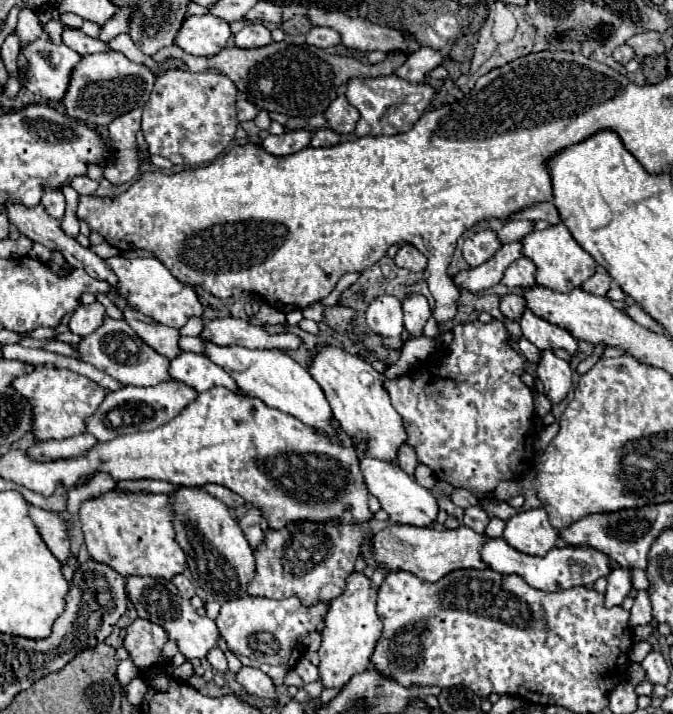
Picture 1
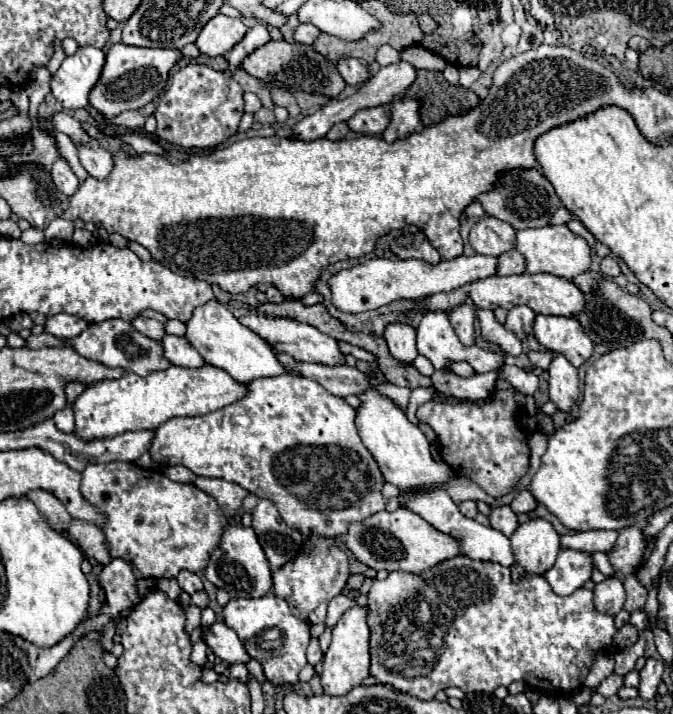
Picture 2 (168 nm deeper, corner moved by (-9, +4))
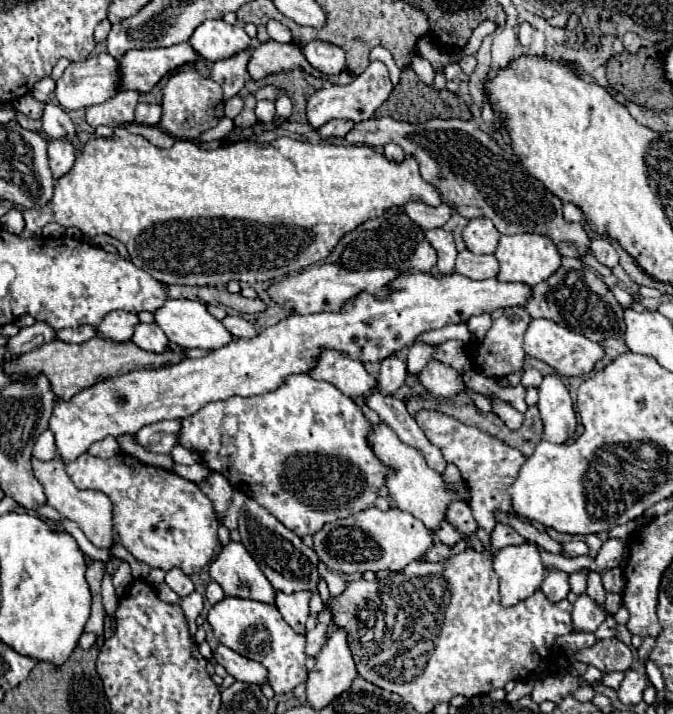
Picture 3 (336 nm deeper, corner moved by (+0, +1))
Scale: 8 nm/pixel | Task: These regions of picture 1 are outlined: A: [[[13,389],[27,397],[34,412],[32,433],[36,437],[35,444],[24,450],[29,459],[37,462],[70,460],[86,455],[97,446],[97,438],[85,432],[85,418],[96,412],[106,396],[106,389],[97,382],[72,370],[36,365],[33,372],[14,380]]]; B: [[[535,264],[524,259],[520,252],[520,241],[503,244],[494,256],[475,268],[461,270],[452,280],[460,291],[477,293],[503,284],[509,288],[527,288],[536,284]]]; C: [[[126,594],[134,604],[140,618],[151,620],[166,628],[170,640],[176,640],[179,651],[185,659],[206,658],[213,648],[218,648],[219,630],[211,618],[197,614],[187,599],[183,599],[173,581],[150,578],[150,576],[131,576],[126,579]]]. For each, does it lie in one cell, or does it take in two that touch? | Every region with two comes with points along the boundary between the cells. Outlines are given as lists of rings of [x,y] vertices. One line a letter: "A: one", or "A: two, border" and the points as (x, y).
A: two, border (84, 432), (82, 431), (64, 439), (36, 439)
B: two, border (521, 257), (517, 257), (503, 269), (500, 282)
C: one

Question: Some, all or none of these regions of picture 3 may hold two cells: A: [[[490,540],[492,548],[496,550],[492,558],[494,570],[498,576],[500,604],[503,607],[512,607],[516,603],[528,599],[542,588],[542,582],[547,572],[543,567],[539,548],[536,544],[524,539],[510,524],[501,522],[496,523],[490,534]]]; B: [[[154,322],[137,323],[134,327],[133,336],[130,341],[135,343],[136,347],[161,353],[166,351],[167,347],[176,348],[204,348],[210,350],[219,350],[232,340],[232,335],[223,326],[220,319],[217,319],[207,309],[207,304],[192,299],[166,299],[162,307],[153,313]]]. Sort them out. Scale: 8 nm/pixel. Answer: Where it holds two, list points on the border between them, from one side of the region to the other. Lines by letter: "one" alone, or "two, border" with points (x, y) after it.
A: two, border (530, 543), (511, 544), (496, 550)
B: two, border (153, 322), (161, 329), (170, 345)

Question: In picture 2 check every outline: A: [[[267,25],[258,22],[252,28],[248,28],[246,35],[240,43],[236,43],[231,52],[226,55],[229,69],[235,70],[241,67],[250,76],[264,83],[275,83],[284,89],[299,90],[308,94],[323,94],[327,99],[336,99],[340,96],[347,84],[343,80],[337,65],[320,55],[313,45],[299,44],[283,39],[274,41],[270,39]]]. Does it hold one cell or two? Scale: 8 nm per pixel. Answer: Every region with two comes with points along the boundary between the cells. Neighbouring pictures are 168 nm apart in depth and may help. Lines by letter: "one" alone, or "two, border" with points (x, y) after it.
A: two, border (271, 39), (250, 52), (240, 62), (241, 66)

